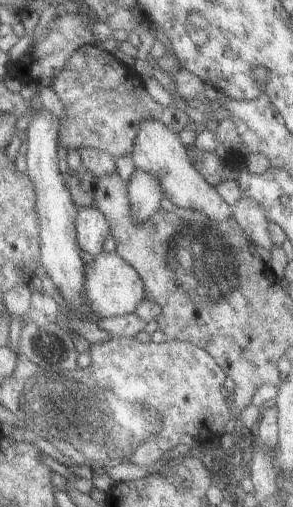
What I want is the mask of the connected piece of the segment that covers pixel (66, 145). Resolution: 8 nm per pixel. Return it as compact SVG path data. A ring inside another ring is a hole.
M94 45L76 48L50 86L61 102L65 116L56 122L58 144L65 150L93 148L118 158L132 152L140 122L154 120L176 134L191 126L189 117L182 110L155 102L144 91L132 67L115 60L114 54Z

